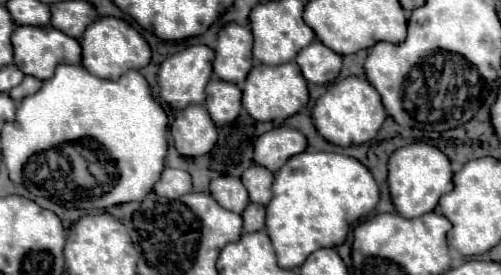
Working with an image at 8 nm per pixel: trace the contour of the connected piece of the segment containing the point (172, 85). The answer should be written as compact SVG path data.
M191 45L179 53L173 53L161 63L159 69L159 95L165 103L169 103L175 109L185 109L187 105L201 105L205 101L205 85L211 77L211 65L213 65L213 49L207 45Z

